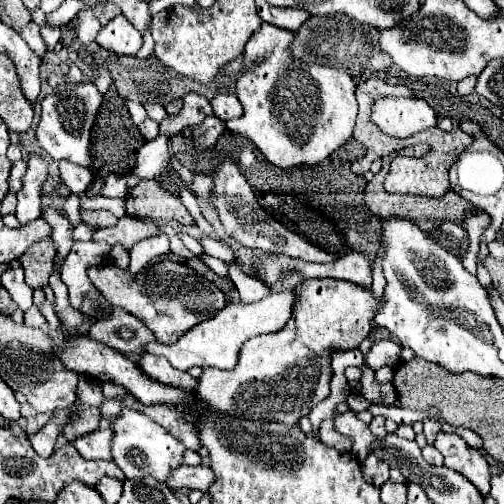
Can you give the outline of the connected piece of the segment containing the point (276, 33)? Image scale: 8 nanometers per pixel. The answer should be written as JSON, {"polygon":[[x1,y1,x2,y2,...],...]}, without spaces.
{"polygon":[[263,24,261,30,249,38,243,52,245,72,237,80,237,98,243,106,243,116,227,122,229,130,247,136,261,150,261,154,279,168,317,164,325,160,333,150,351,138,357,116,355,82,343,70,297,60,289,50,293,38,293,32,271,24]]}

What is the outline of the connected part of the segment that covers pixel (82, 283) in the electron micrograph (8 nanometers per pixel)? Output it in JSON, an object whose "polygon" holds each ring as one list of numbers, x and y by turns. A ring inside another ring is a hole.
{"polygon":[[75,242,69,256,63,262,63,270,61,270,61,278,69,288,69,296,71,296,71,306,77,310,81,306,83,296,89,296,97,306,105,306,105,298,101,296,101,292,91,284,89,276,87,276,87,268,103,264,109,260,109,250,111,246,107,242]]}

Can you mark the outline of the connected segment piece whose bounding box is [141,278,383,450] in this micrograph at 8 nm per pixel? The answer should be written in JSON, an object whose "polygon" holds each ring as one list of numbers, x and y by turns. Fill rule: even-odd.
{"polygon":[[335,278,303,280,297,290,301,298,297,300,287,326,281,332,257,336,245,342,235,370,203,368,195,388,191,388,189,404,141,404,141,412,191,450,201,448,195,422,205,416,203,412,207,408,225,416,241,416,245,420,297,424,301,416,309,414,313,404,329,396,333,376,331,354,359,348,359,344,371,334,371,320,383,302,383,296,375,298,373,290,357,288,357,284]]}

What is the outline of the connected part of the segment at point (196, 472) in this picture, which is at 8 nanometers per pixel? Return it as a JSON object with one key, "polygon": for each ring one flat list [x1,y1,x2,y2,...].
{"polygon":[[183,466,177,468,171,476,169,476,169,488,193,488,193,490,201,490,207,492,209,484,213,484,215,476,213,470,209,466]]}

